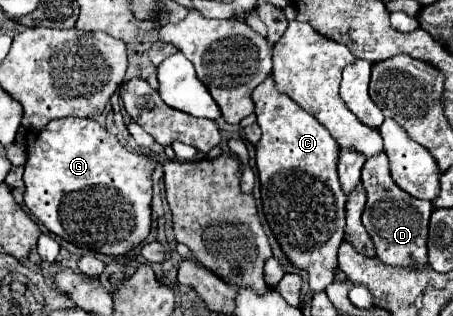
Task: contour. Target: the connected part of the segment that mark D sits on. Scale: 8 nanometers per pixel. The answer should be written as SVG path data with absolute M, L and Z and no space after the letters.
M385 154L377 158L369 158L361 172L363 188L367 192L367 204L363 210L363 226L375 244L377 258L383 264L395 268L421 268L427 266L427 232L429 232L429 216L433 204L429 200L413 198L395 186L389 174L389 162Z

